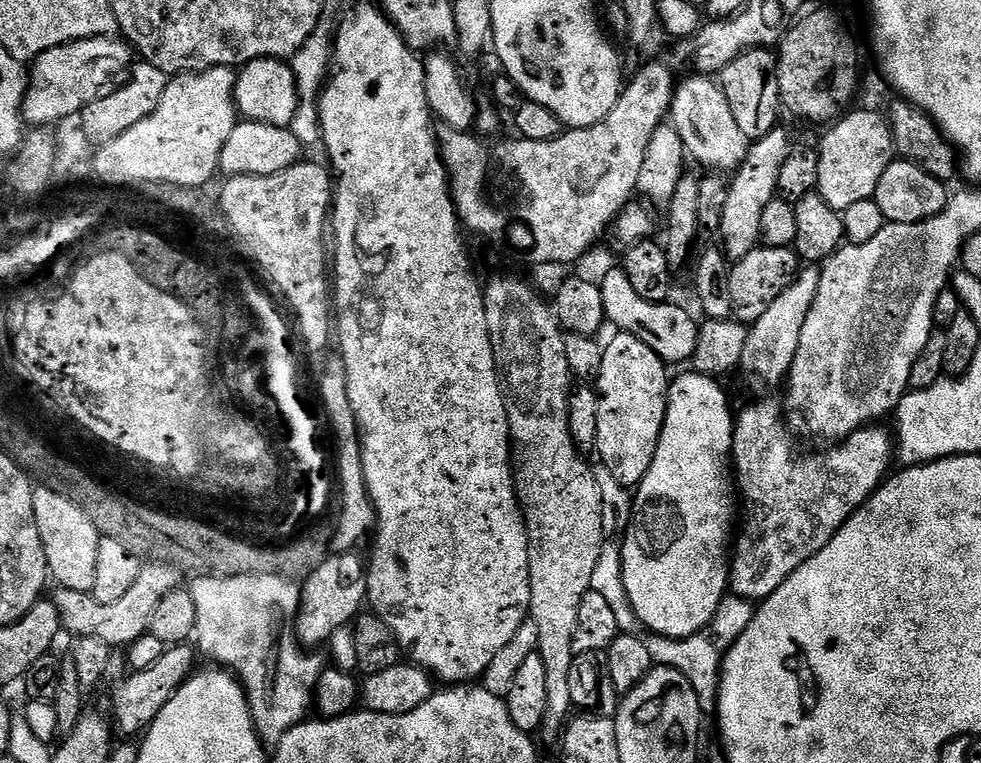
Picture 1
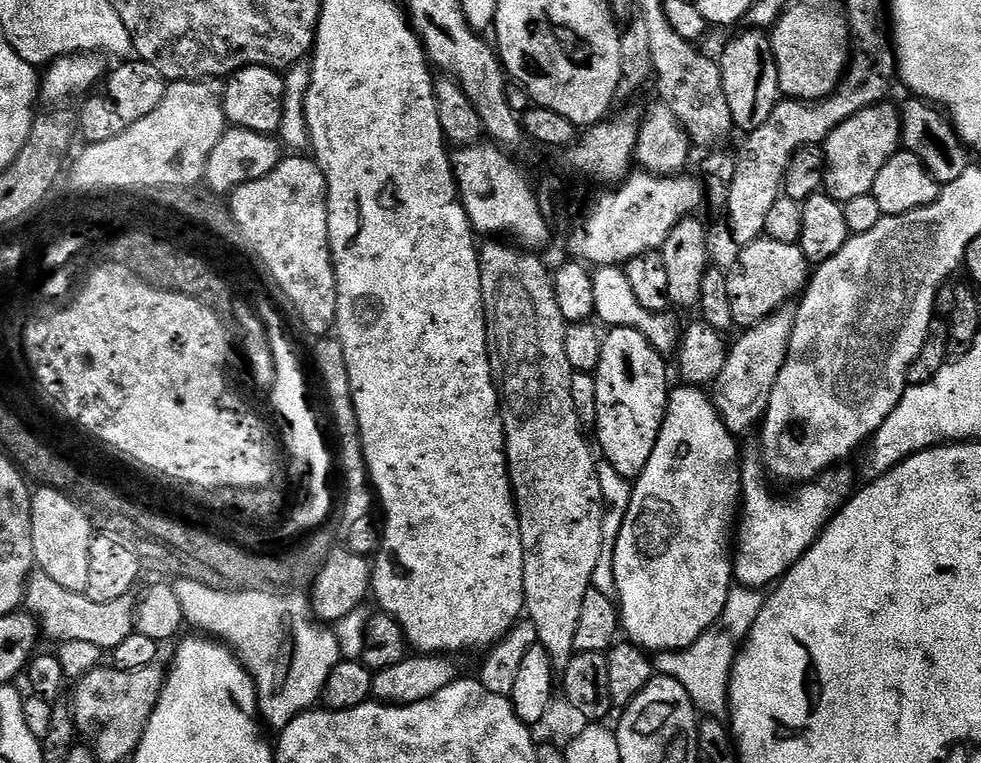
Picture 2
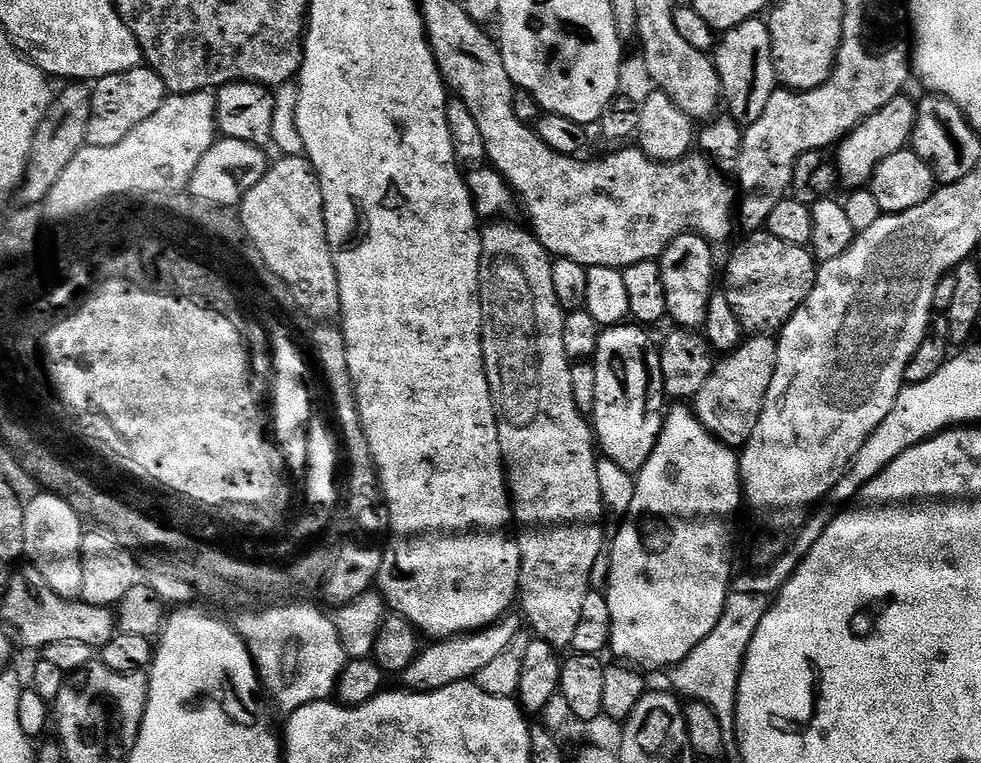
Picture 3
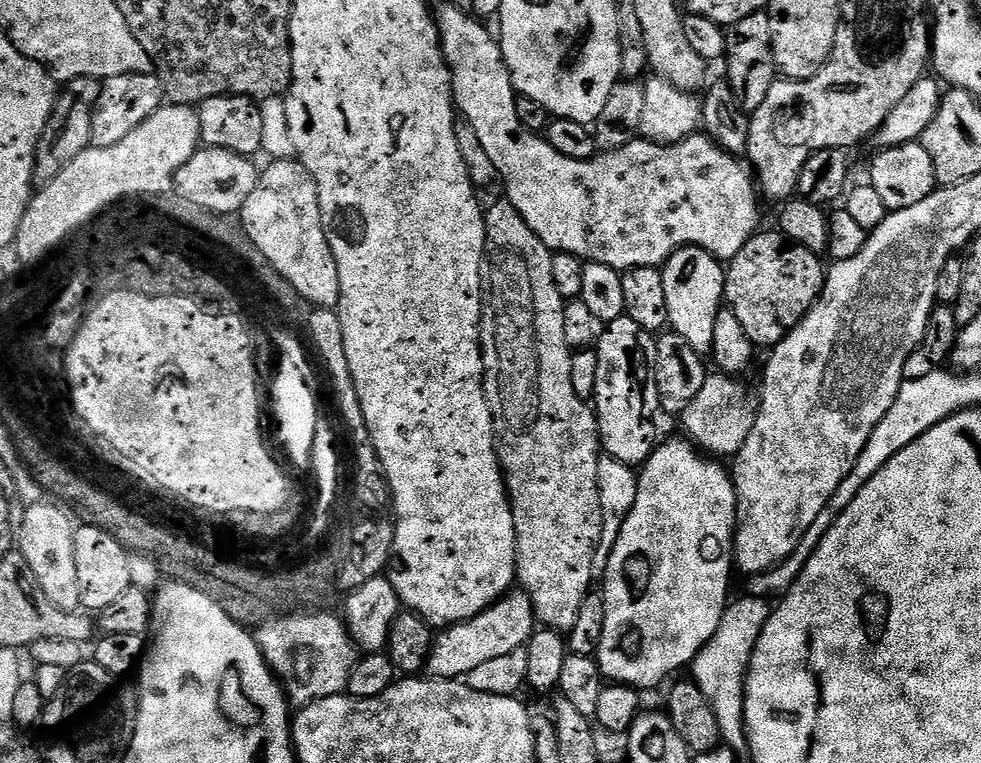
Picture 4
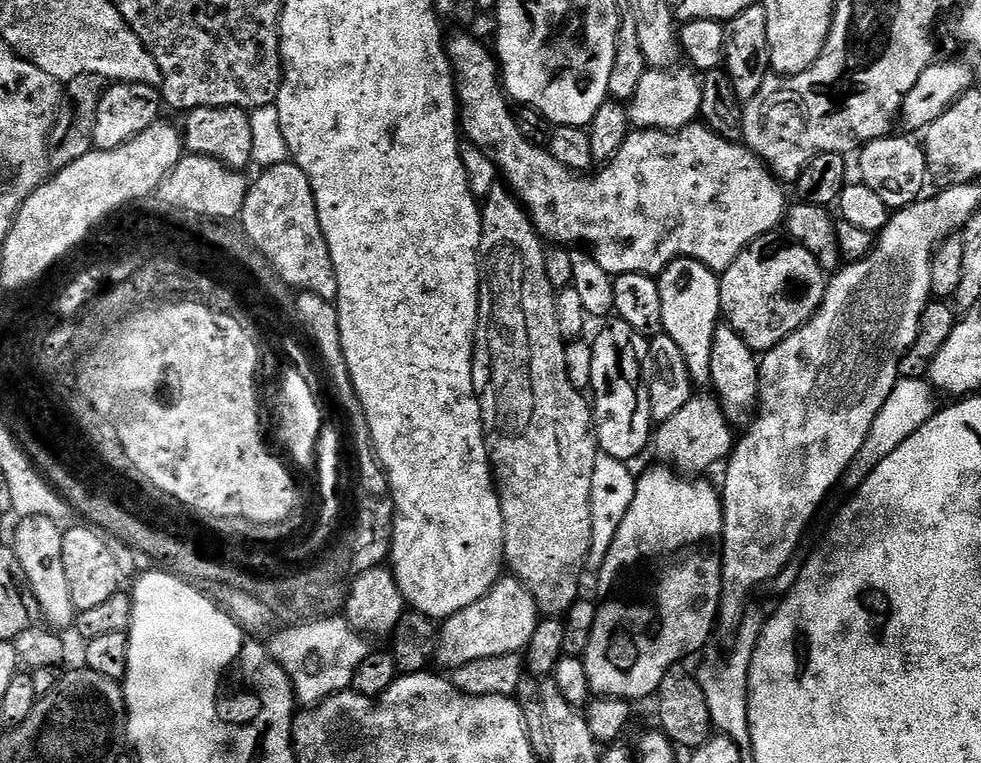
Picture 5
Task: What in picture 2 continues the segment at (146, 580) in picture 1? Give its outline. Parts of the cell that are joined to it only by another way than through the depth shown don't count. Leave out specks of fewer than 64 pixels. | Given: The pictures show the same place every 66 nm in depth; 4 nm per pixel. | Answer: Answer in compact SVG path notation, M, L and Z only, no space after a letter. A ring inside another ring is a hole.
M36 570L28 580L23 607L36 617L45 637L48 635L57 642L90 642L103 650L111 650L117 648L125 638L130 638L134 631L137 603L137 597L132 594L114 598L114 602L94 602L87 594L66 590L66 586L58 586L54 578Z

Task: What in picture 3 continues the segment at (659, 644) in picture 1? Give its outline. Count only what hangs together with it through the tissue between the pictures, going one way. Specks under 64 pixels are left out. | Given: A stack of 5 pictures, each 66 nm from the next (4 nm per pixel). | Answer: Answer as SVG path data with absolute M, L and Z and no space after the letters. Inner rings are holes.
M729 591L722 618L718 618L718 626L714 626L712 633L702 638L698 646L694 646L694 650L685 660L678 662L666 672L669 682L673 684L671 687L681 697L704 703L717 715L718 723L722 726L722 734L728 738L736 735L736 699L744 659L754 638L754 630L758 630L762 618L766 618L769 603L769 597L762 594Z

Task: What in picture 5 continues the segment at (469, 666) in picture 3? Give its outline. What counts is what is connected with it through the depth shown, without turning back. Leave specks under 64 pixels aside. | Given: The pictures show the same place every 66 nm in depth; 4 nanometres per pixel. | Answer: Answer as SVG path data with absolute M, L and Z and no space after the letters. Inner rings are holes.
M501 578L474 606L466 606L466 610L458 610L458 614L443 621L438 641L439 663L444 663L448 670L455 670L466 666L466 662L478 662L478 658L523 653L541 619L540 607L524 583L515 578Z

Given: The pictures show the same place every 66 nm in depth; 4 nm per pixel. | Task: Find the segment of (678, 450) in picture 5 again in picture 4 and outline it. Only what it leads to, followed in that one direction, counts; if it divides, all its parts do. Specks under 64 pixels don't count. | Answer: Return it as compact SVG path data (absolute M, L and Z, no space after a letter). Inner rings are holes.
M709 374L702 390L698 390L694 397L694 402L690 402L690 406L686 406L682 413L685 432L683 435L709 457L735 457L736 453L742 450L742 446L746 446L750 430L754 430L758 404L753 393L751 396L747 386L740 383L744 382L731 376Z

